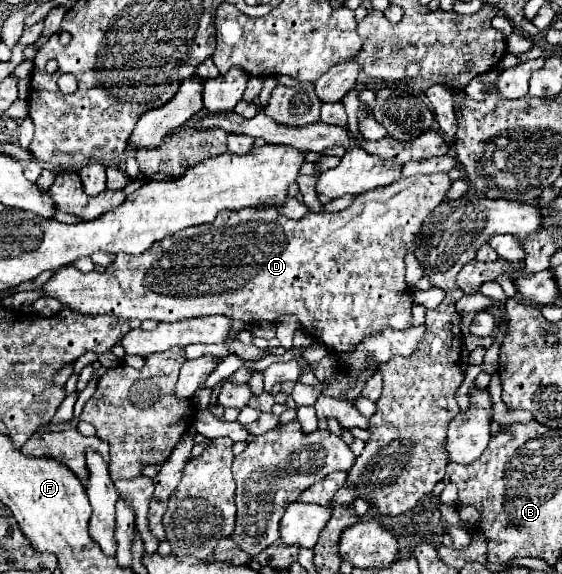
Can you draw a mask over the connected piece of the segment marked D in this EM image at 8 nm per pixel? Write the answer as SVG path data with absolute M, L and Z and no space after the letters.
M448 173L406 177L356 195L350 207L340 213L310 213L300 221L280 215L274 207L222 211L214 223L188 227L186 231L178 231L178 235L168 235L142 255L118 253L116 261L102 273L82 273L76 267L56 271L42 291L84 315L114 315L118 319L154 319L172 323L190 317L226 315L256 325L262 321L278 323L284 315L294 315L312 337L326 345L328 351L348 353L366 335L374 335L386 327L410 327L412 289L404 281L404 257L408 249L416 249L422 221L438 203L442 203L450 185L452 179Z

